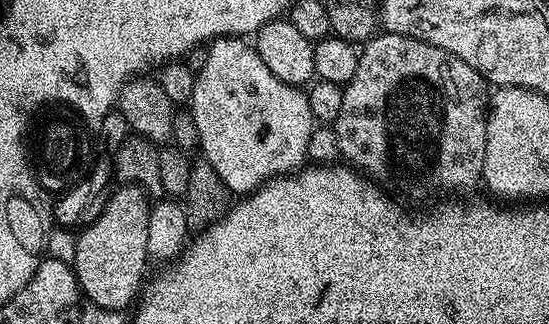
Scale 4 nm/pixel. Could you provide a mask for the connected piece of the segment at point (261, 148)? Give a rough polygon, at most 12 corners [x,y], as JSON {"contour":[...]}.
{"contour":[[216,38],[189,113],[234,196],[303,169],[306,90]]}

